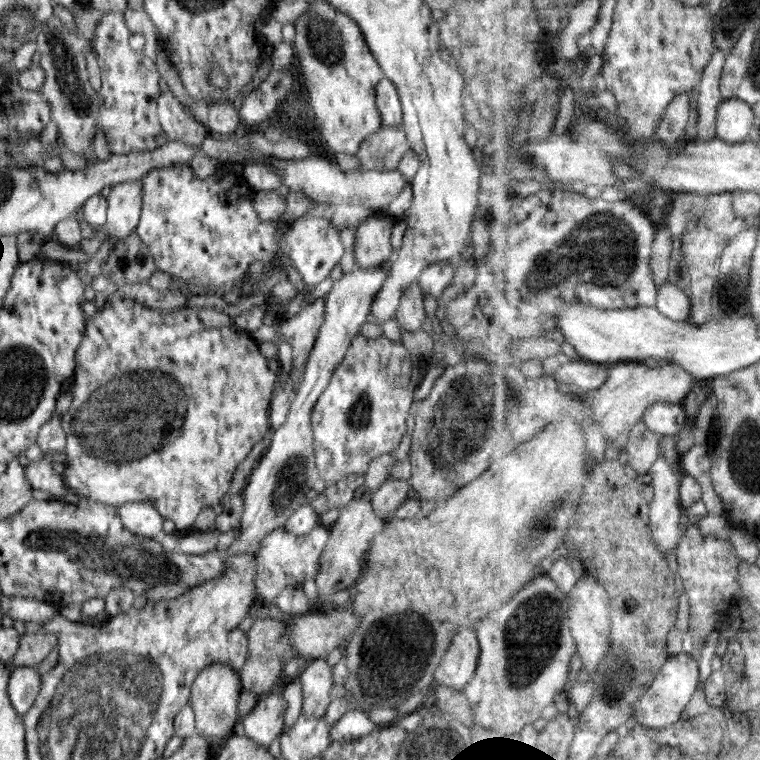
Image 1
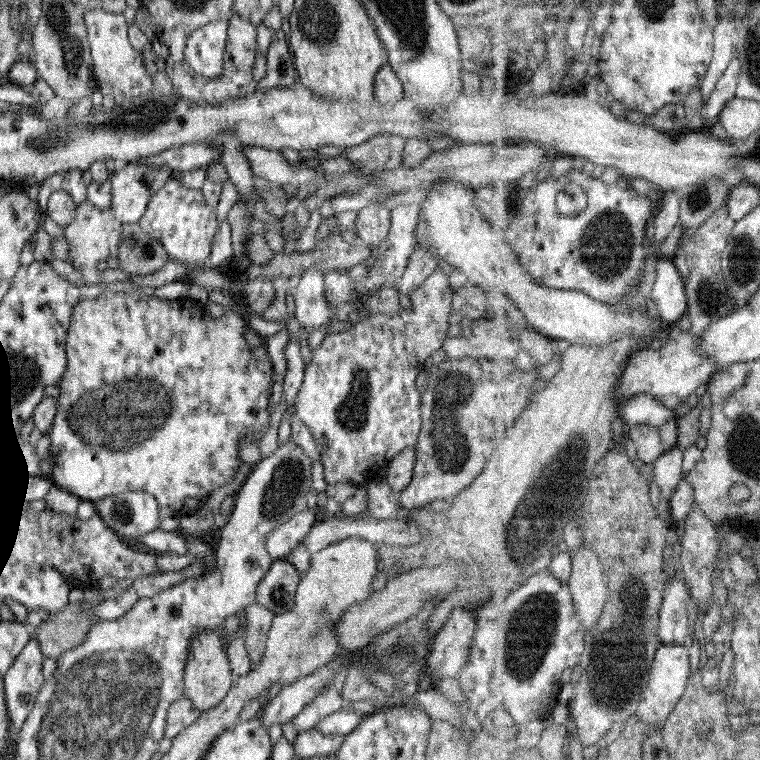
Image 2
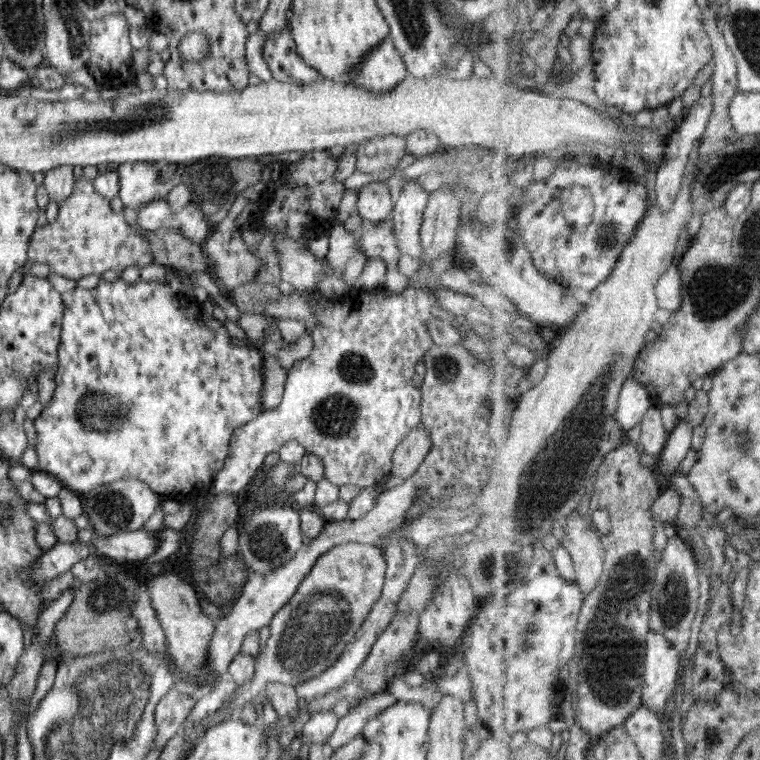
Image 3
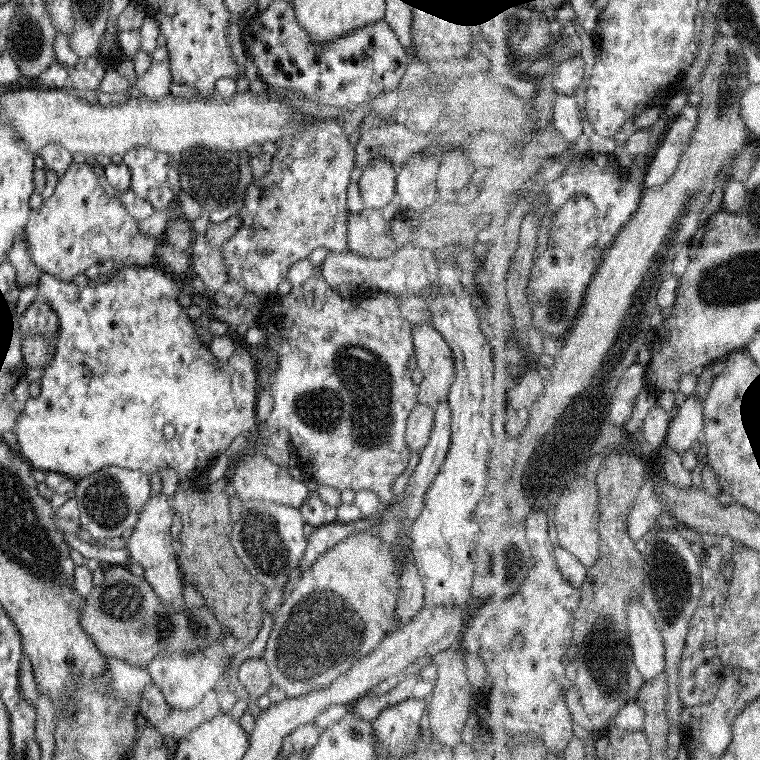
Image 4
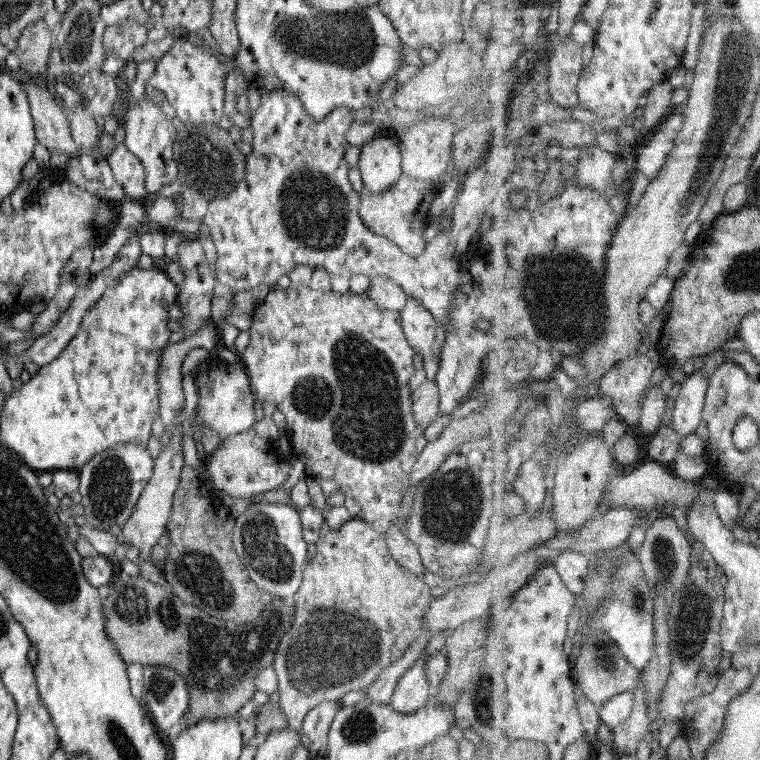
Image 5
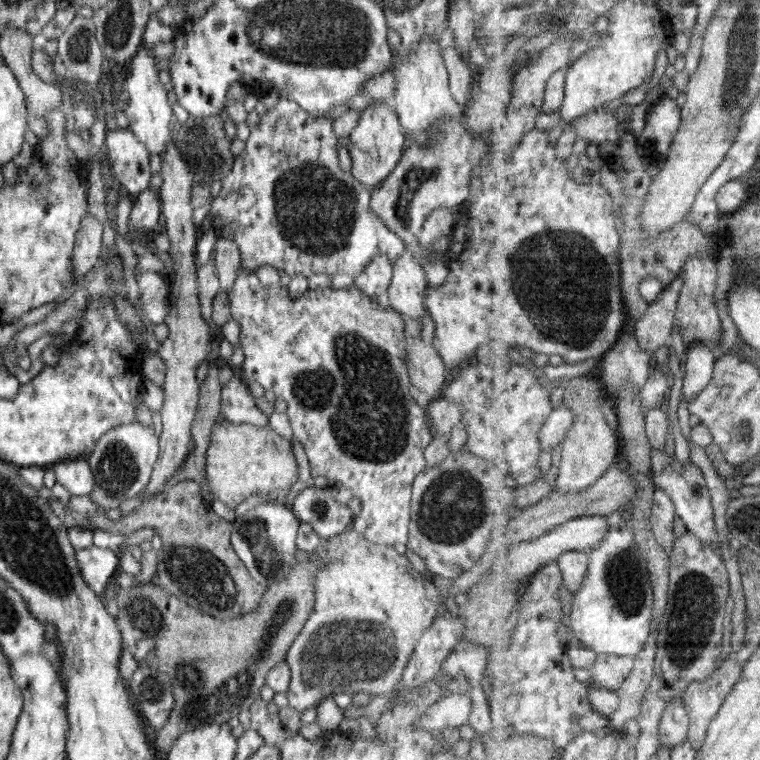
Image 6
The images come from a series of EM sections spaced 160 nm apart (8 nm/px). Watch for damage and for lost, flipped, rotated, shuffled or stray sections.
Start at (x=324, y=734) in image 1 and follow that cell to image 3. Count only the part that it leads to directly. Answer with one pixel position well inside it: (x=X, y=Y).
(x=350, y=725)

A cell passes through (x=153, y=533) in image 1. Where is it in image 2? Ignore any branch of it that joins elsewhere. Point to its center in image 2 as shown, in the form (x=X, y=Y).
(x=132, y=515)

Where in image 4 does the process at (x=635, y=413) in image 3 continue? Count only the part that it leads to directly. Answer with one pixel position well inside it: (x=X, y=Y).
(x=634, y=384)

